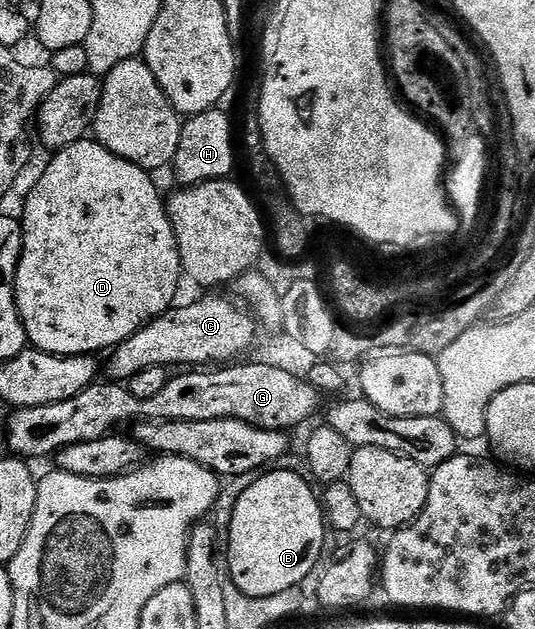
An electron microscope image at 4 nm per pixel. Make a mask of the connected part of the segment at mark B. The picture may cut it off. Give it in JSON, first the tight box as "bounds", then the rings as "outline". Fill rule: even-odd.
{"bounds":[227,470,327,598],"outline":[[[269,470],[258,475],[251,482],[251,486],[243,490],[236,506],[231,509],[230,516],[233,517],[229,520],[229,532],[227,528],[229,575],[232,587],[251,598],[267,598],[291,590],[322,563],[321,555],[325,552],[327,521],[322,501],[318,493],[317,496],[313,493],[314,485],[308,479],[305,481],[297,472],[273,471],[277,470]]]}

